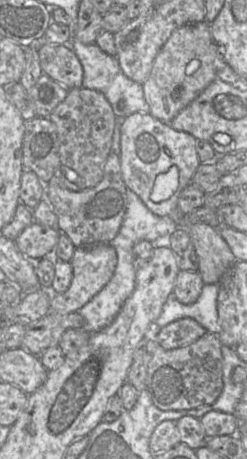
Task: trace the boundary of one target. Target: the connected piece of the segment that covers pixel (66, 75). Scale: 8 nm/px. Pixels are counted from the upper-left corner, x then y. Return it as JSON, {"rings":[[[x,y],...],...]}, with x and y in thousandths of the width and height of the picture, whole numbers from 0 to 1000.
{"rings":[[[166,92],[150,100],[178,161],[275,196],[332,190],[336,146],[279,96]]]}

